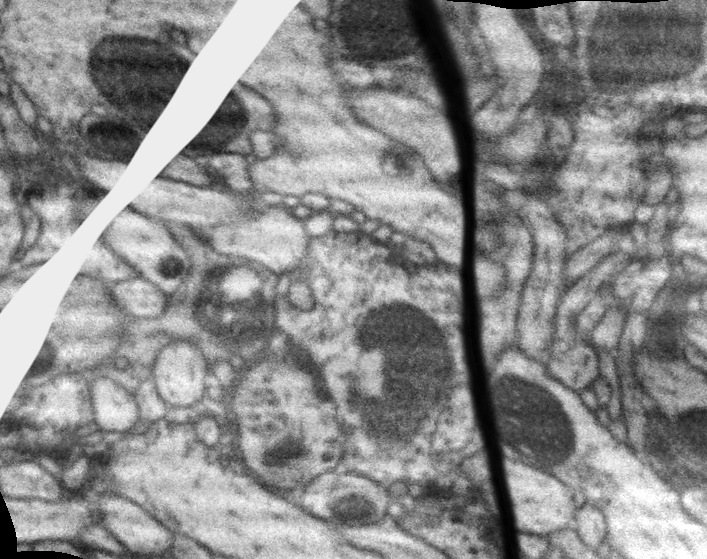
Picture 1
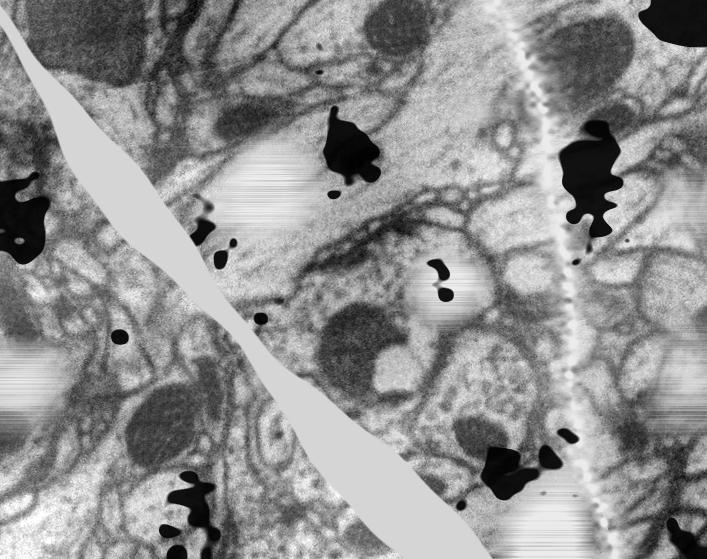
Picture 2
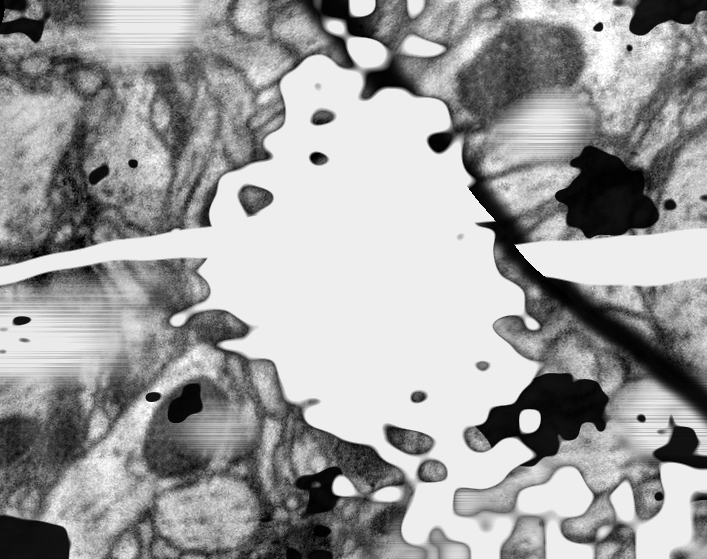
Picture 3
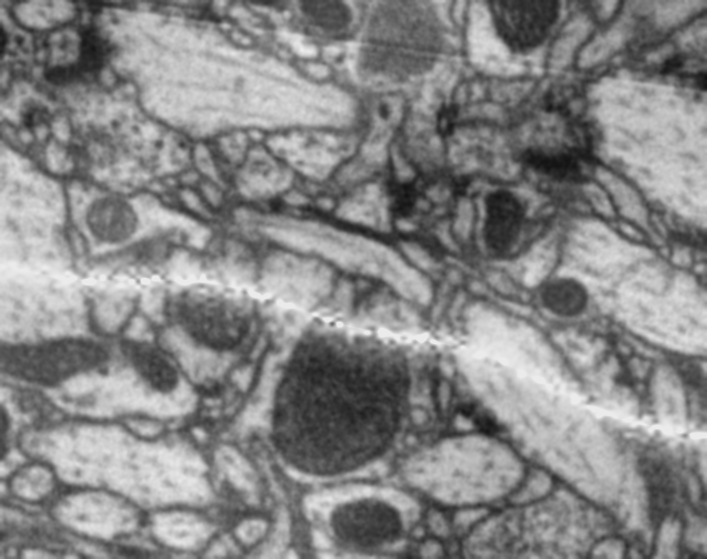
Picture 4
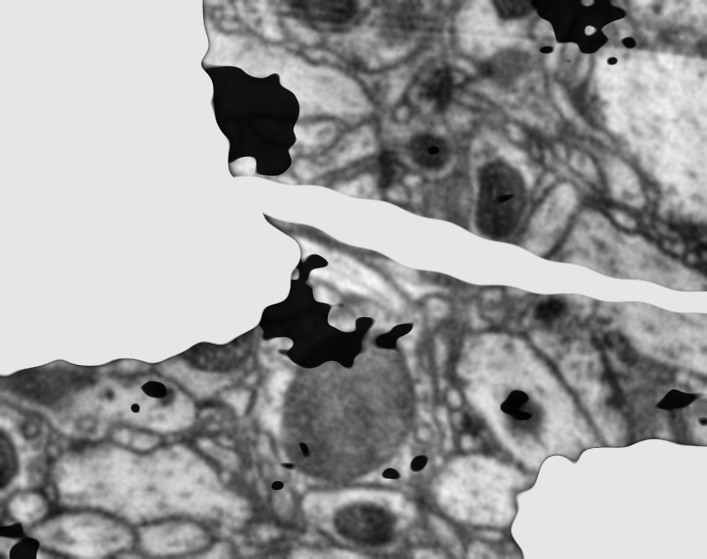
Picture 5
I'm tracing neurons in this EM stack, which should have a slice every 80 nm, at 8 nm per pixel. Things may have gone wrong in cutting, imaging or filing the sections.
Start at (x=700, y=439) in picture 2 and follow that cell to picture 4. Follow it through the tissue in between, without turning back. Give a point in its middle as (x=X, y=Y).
(x=34, y=482)

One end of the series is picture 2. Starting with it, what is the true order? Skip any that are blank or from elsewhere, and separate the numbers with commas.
2, 1, 3, 5, 4

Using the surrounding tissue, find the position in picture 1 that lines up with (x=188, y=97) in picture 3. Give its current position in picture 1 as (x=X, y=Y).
(x=535, y=132)

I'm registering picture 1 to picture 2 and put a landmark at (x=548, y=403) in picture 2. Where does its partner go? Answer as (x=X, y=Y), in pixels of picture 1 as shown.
(x=210, y=415)

